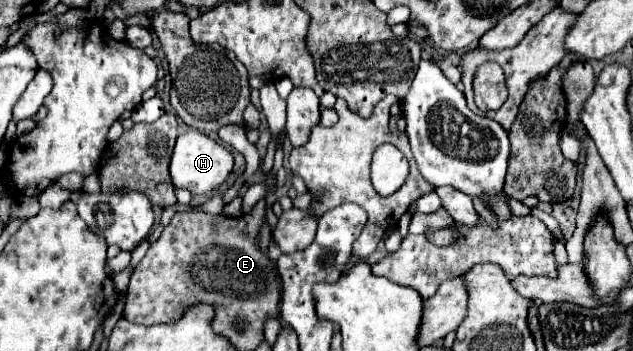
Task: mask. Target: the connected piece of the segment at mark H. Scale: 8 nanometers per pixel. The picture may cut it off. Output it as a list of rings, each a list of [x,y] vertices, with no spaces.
[[[188,129],[176,139],[176,147],[170,159],[170,175],[176,187],[184,187],[190,193],[208,193],[210,189],[226,181],[226,177],[232,171],[232,165],[234,165],[232,153],[224,145],[216,143],[214,139],[210,139],[200,131]]]

